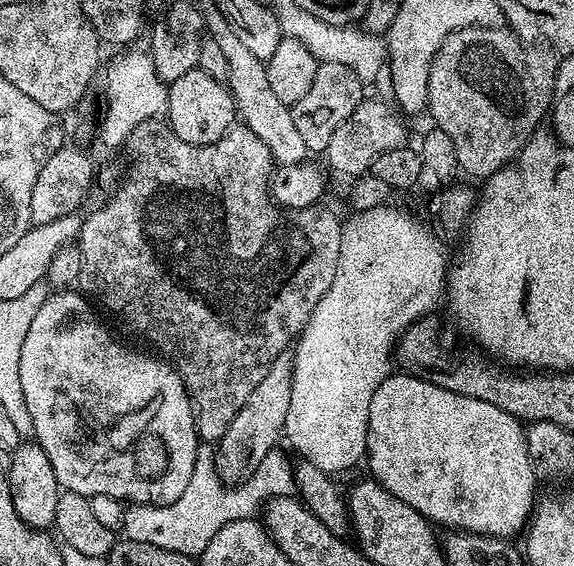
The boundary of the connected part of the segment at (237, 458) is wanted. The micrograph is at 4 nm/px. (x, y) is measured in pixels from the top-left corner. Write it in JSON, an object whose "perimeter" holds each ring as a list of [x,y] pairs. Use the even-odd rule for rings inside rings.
{"perimeter":[[[286,350],[281,356],[277,356],[264,379],[257,384],[257,388],[253,388],[252,395],[241,406],[241,411],[230,421],[225,436],[214,447],[215,471],[223,483],[246,482],[261,464],[261,460],[276,449],[279,438],[282,439],[285,417],[289,412],[294,367],[295,356],[292,351]]]}

